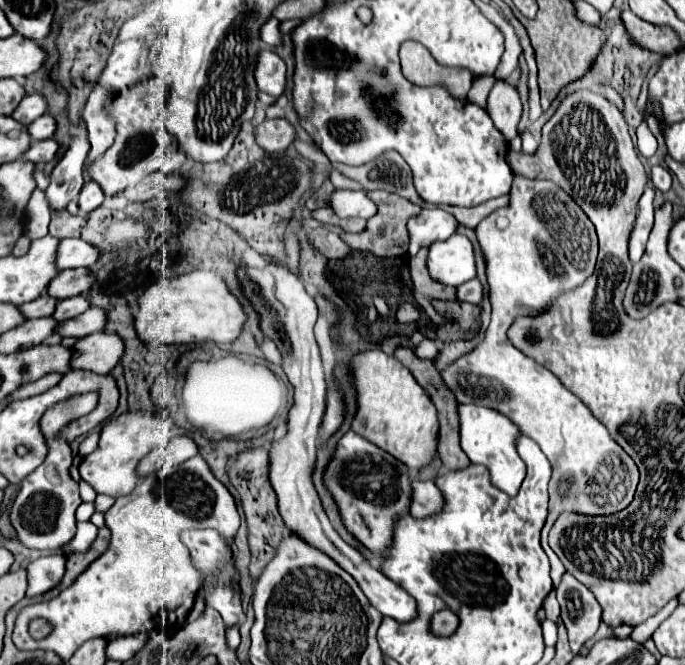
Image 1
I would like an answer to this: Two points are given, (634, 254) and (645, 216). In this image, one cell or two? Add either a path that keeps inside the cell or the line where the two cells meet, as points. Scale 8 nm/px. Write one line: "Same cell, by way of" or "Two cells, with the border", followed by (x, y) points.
Same cell, by way of (635, 243)

